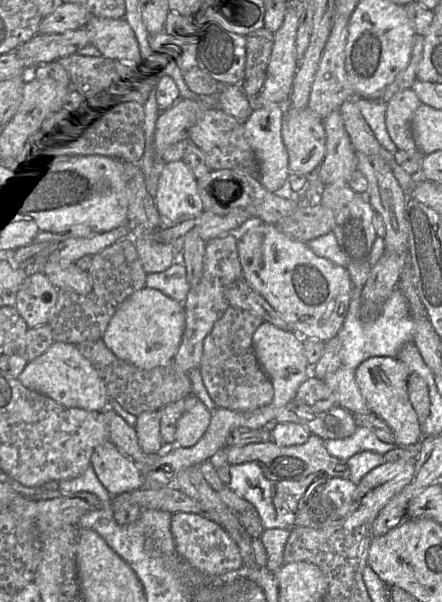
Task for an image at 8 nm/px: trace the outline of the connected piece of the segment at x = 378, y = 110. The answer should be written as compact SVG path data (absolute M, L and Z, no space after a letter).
M357 97L357 98L350 98L350 99L355 99L355 103L357 104L363 118L373 131L376 139L379 141L379 143L389 152L394 154L397 151L397 147L395 143L392 141L390 138L390 135L387 131L386 128L386 110L388 103L385 103L382 100L371 100L371 99L366 99L362 97Z

